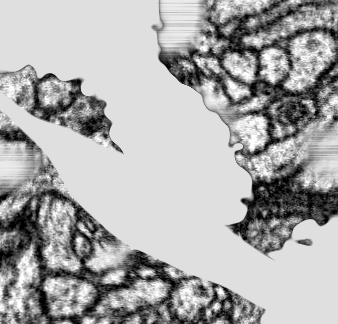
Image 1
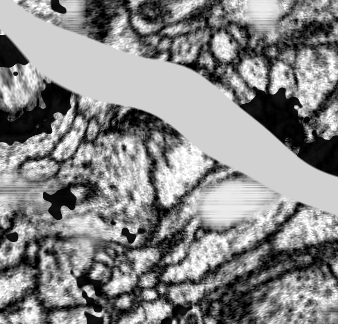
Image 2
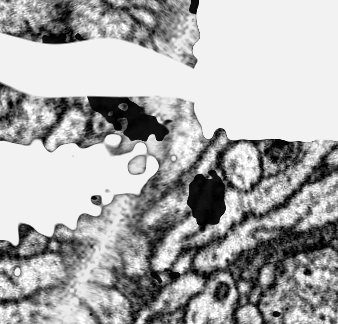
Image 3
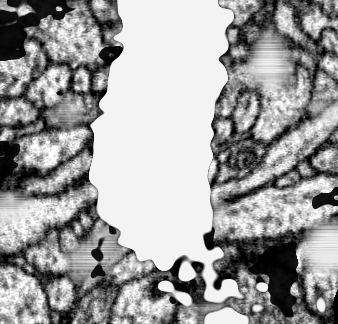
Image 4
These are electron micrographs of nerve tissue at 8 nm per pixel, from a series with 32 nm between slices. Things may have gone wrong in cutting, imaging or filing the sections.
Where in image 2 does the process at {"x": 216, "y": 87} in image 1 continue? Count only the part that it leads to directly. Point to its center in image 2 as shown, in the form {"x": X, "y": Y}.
{"x": 178, "y": 161}

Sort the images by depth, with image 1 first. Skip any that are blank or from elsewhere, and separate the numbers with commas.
1, 2, 3, 4

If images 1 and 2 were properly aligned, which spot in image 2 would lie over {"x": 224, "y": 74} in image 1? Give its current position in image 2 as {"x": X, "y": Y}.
{"x": 242, "y": 84}

